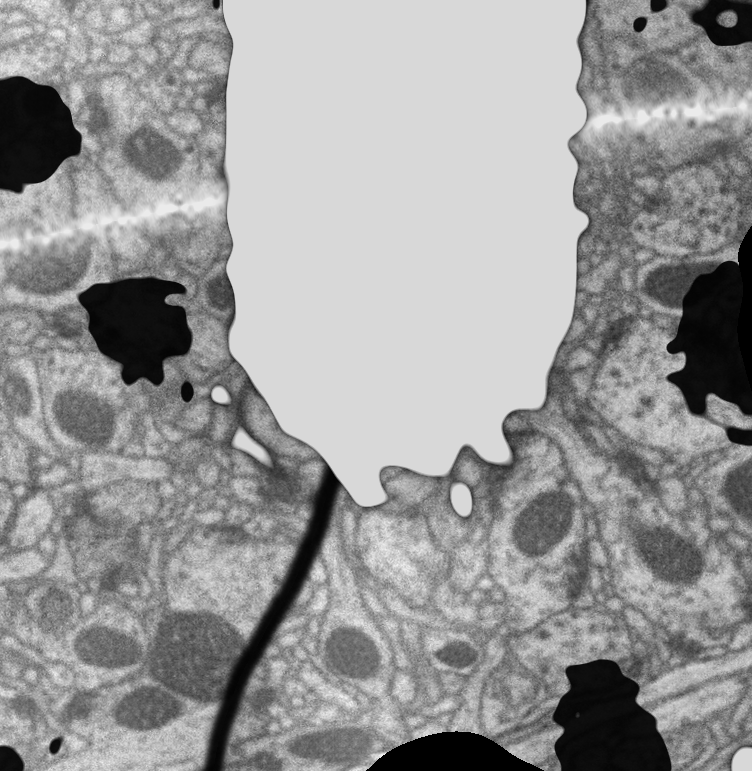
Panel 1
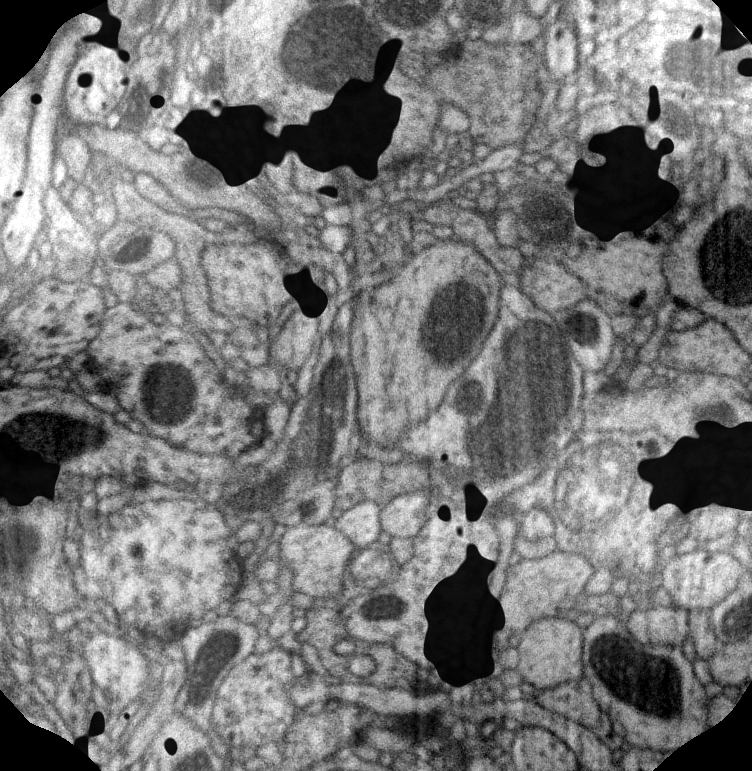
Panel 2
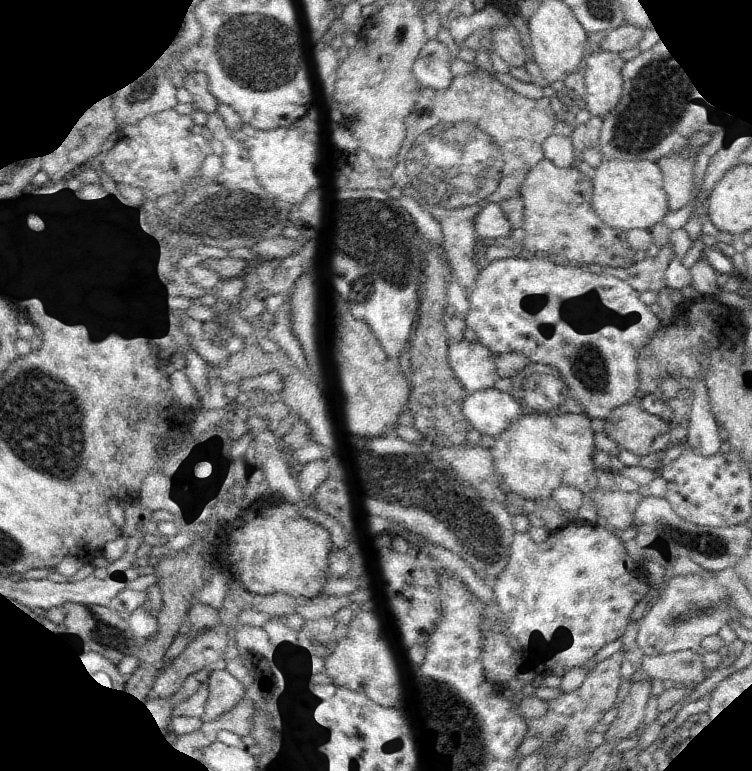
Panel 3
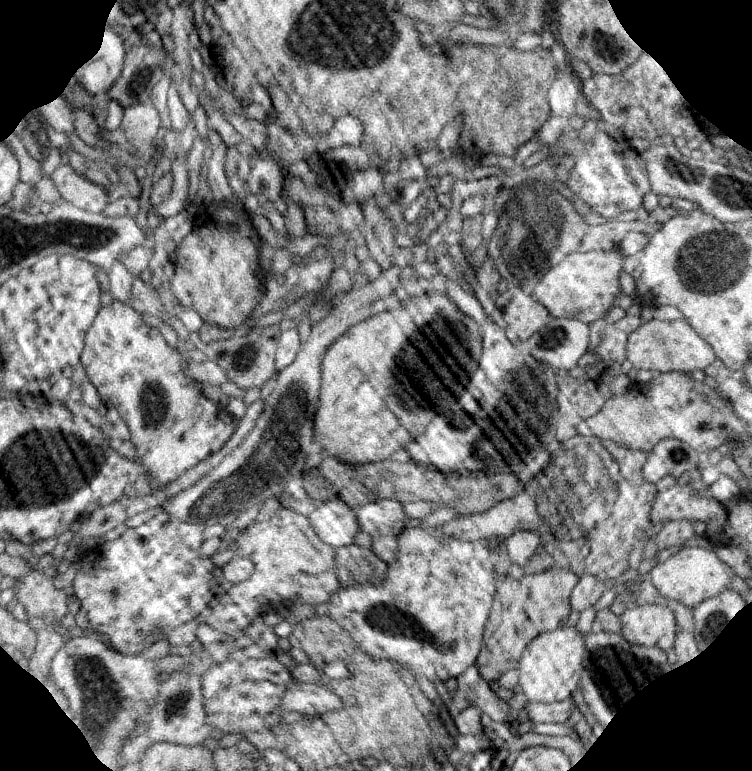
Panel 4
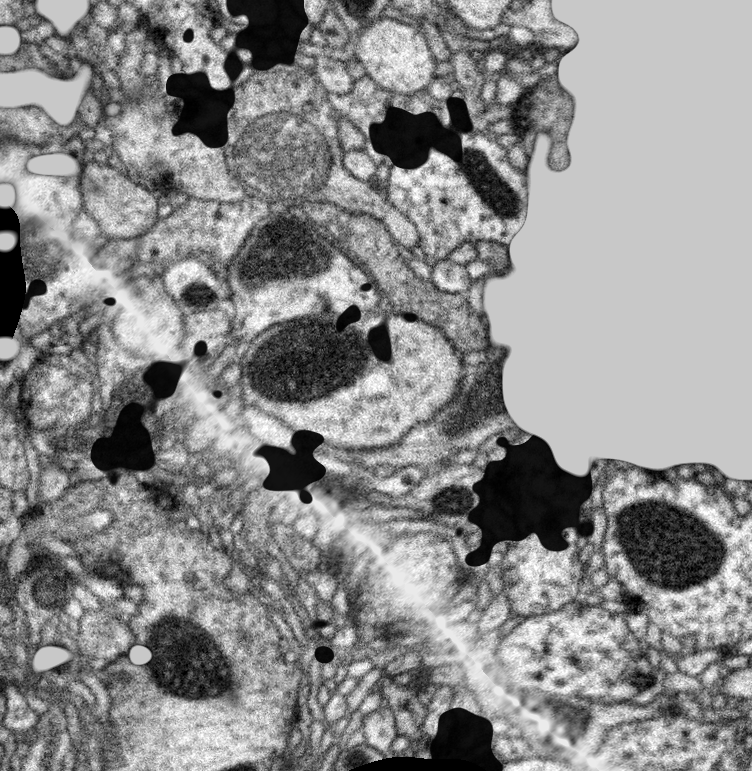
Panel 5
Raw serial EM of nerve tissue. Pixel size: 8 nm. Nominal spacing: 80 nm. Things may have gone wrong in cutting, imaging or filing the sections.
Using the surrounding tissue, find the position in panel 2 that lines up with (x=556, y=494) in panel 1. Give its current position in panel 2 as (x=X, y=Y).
(x=176, y=417)

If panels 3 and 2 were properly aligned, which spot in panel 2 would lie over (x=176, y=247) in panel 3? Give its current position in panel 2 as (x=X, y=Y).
(x=506, y=173)

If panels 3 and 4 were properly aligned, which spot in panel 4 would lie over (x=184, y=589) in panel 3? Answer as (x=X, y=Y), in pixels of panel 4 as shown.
(x=185, y=167)

